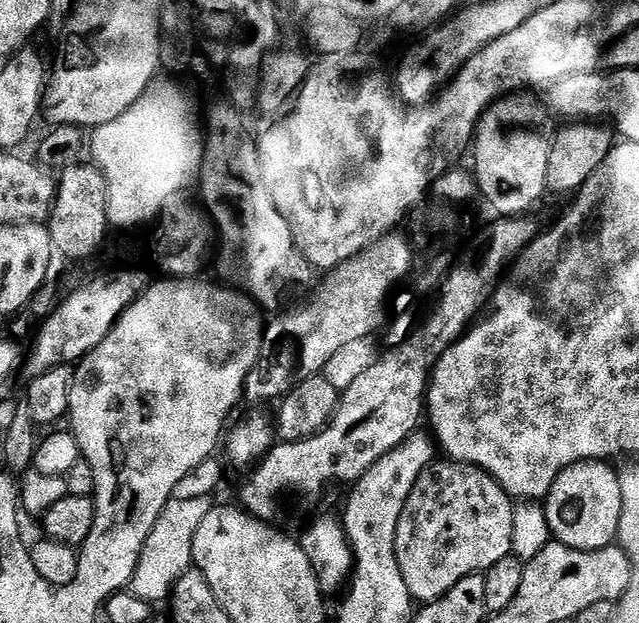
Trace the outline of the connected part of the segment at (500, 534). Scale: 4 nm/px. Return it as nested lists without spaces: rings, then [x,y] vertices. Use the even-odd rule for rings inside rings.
[[[440,459],[429,465],[418,483],[414,483],[414,491],[410,491],[396,536],[398,567],[402,567],[402,579],[410,587],[413,602],[437,601],[454,583],[462,583],[462,579],[475,573],[483,575],[498,559],[506,559],[513,552],[515,514],[513,498],[486,470],[451,459]]]

